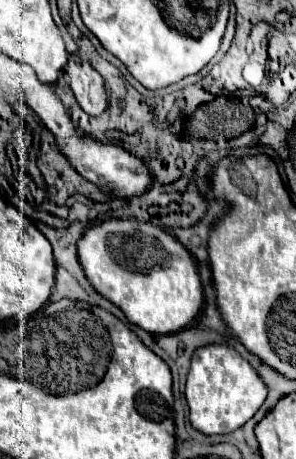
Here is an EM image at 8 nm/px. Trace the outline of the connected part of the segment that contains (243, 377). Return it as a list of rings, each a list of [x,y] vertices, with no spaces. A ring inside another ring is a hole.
[[[209,344],[199,348],[191,358],[185,388],[191,410],[191,424],[203,434],[229,434],[241,428],[261,408],[267,388],[253,366],[227,344]]]

